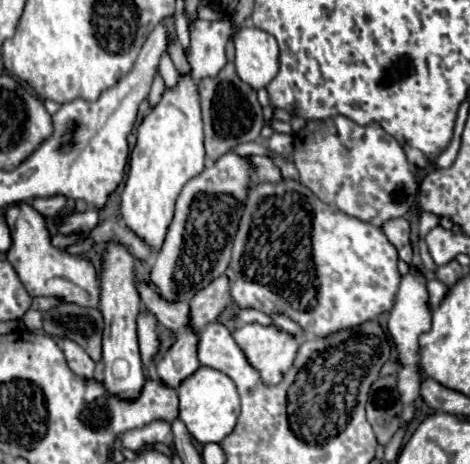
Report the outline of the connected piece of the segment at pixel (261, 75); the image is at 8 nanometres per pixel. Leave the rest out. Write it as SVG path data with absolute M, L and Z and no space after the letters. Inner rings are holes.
M244 25L234 37L234 45L234 65L238 77L252 85L252 89L266 87L280 69L280 51L276 39L258 27Z

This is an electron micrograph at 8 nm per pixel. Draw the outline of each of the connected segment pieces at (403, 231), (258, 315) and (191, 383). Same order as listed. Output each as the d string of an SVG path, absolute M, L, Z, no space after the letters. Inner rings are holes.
M392 219L382 225L382 231L394 247L404 247L410 243L410 223L406 219Z
M246 309L246 311L238 311L240 315L240 321L242 323L260 323L260 325L274 325L274 321L264 315L262 311L256 311L256 309Z
M200 367L178 387L178 397L180 397L180 421L184 421L188 433L198 443L202 445L222 443L222 439L228 437L236 427L236 419L240 415L240 397L234 381L222 371Z

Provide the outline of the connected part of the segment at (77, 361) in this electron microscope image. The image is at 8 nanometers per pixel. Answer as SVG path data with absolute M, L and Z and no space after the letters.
M64 339L64 341L62 341L62 349L64 349L64 355L66 355L68 367L70 367L78 377L94 379L94 361L88 357L88 353L86 353L80 345L76 345L74 341Z

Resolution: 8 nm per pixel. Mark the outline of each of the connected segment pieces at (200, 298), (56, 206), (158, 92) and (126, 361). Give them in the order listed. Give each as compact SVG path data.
M222 275L214 279L208 287L200 289L190 299L190 329L200 331L204 325L216 321L216 317L222 313L222 309L230 303L228 297L228 277Z
M57 195L56 198L40 199L36 198L32 200L32 205L36 207L37 211L40 211L42 215L54 219L54 215L58 213L65 205L67 199L62 195Z
M156 75L154 83L152 83L152 89L150 89L150 95L148 95L148 101L150 101L150 107L152 107L152 109L160 103L162 93L164 93L164 81L162 81L160 75Z
M110 243L104 253L104 265L102 265L102 297L100 297L100 313L104 315L104 381L102 385L106 391L120 399L120 401L136 401L140 397L146 375L144 375L144 363L140 359L138 351L138 337L136 337L136 319L140 315L140 295L134 287L134 257L130 255L128 247Z

